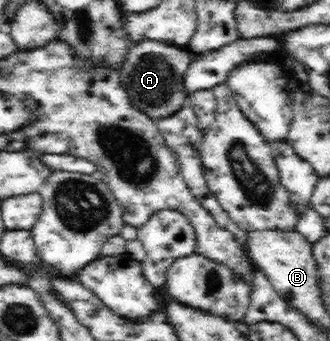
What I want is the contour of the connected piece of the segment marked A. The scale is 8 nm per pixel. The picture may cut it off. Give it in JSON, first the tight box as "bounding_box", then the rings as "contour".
{"bounding_box":[118,41,194,120],"contour":[[[141,41],[141,43],[131,45],[124,55],[123,65],[118,71],[121,85],[129,96],[132,107],[153,120],[171,117],[181,111],[185,105],[190,106],[190,95],[185,90],[185,74],[190,69],[194,57],[189,51],[183,51],[180,46],[161,43],[161,41]]]}

